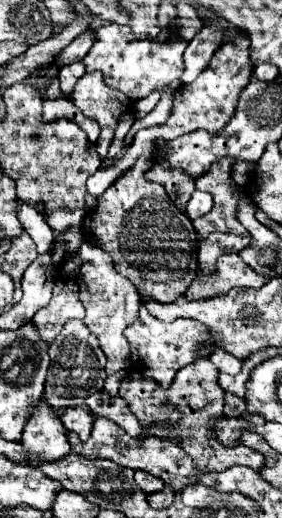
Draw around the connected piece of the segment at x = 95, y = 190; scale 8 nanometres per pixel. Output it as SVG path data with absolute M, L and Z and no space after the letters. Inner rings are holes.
M238 35L236 39L222 43L222 47L218 47L218 51L214 51L214 55L212 55L208 67L204 67L202 75L198 75L198 79L194 79L194 83L182 85L174 91L172 113L166 119L166 123L162 123L158 127L150 127L150 129L140 129L134 137L132 147L126 151L126 155L120 161L116 161L110 167L100 167L94 175L90 175L90 179L86 183L88 193L92 197L100 197L124 171L128 171L136 163L136 159L140 155L154 151L158 139L170 141L170 139L176 139L176 137L186 135L196 129L218 133L222 127L226 127L226 123L230 121L230 117L236 111L236 103L238 103L244 83L250 81L250 77L252 77L252 69L254 69L254 63L250 59L250 39L246 39L246 35Z

